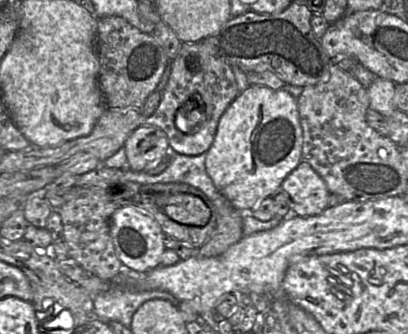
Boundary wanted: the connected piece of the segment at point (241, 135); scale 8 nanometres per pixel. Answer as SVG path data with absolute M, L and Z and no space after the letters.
M250 85L229 104L219 119L211 147L206 152L205 169L215 188L241 213L251 212L258 203L279 191L283 180L302 160L303 134L295 99L286 90Z

